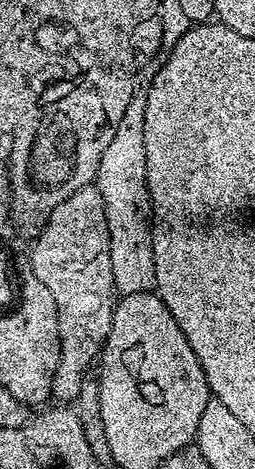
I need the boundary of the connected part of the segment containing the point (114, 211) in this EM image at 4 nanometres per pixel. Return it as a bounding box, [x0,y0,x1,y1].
[96,109,156,296]

